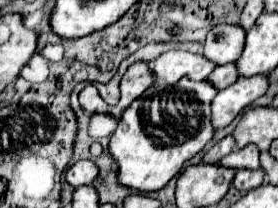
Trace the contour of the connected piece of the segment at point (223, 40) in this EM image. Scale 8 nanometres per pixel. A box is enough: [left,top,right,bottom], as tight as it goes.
[204,24,246,64]

